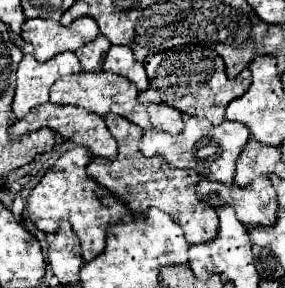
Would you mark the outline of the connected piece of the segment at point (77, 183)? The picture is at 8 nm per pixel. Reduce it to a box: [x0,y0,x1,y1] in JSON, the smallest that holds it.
[27,147,133,261]

